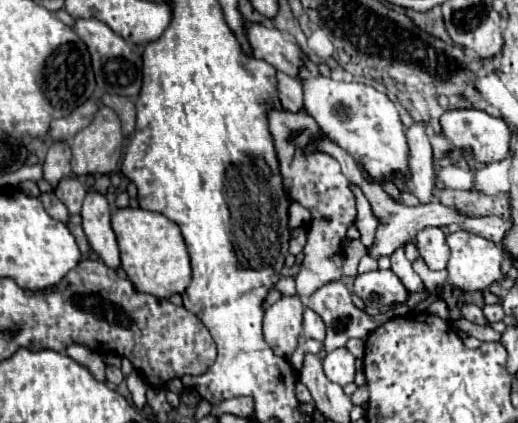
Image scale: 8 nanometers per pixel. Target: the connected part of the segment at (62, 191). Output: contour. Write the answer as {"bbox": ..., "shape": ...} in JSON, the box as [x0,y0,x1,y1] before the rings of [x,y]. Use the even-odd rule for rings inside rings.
{"bbox":[54,176,86,214],"shape":[[[70,176],[70,178],[64,178],[58,182],[54,194],[66,204],[70,214],[78,214],[82,208],[84,196],[86,196],[86,188],[76,176]]]}

